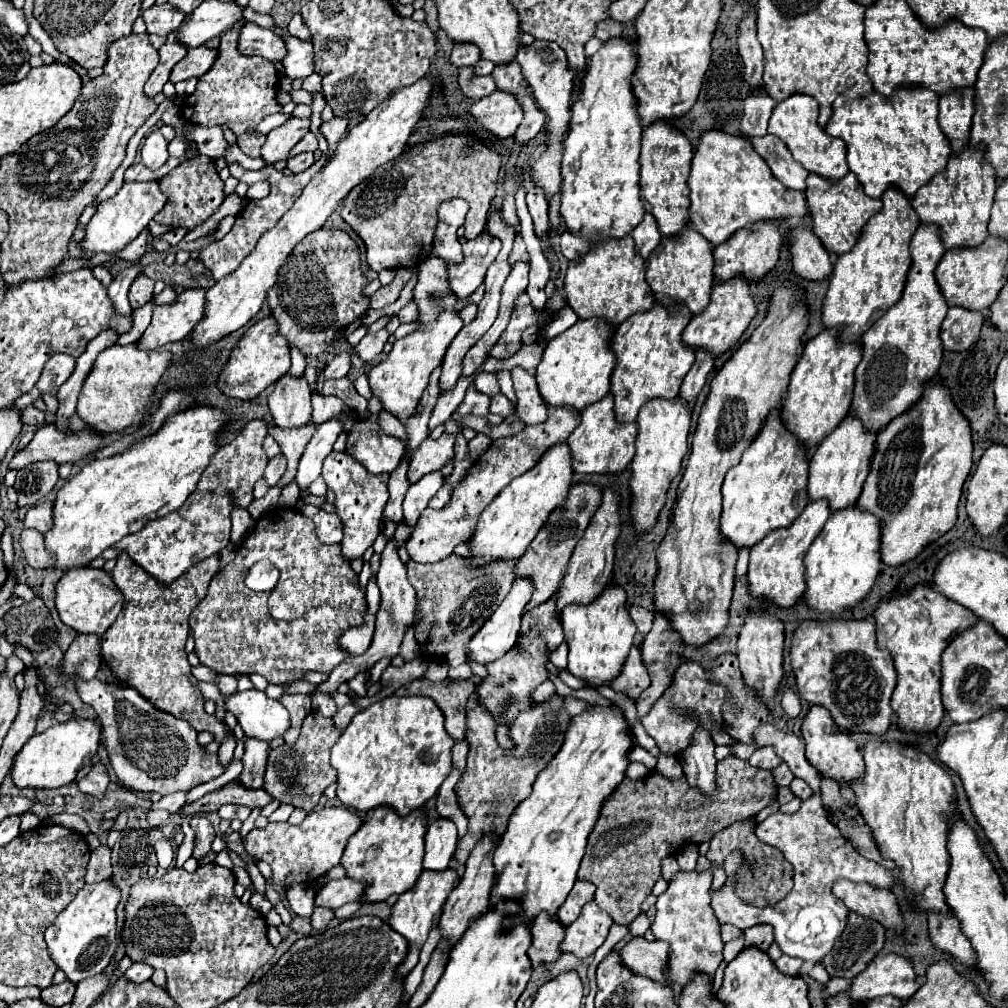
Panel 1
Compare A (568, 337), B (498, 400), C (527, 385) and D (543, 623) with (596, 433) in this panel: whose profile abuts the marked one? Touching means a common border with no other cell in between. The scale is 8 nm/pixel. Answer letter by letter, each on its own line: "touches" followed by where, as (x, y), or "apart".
A: touches (594, 402)
B: apart
C: apart
D: apart

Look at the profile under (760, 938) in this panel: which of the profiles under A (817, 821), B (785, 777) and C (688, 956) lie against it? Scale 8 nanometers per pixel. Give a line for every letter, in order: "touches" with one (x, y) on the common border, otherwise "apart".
A: touches (764, 923)
B: apart
C: apart

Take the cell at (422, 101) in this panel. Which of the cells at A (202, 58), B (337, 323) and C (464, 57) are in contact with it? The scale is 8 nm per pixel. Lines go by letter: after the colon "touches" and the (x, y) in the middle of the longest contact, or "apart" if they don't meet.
A: apart
B: touches (286, 259)
C: apart

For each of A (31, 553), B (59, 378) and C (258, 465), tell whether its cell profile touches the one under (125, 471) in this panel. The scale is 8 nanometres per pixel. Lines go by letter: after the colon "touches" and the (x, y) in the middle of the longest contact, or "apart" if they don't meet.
A: touches (46, 551)
B: apart
C: touches (173, 510)

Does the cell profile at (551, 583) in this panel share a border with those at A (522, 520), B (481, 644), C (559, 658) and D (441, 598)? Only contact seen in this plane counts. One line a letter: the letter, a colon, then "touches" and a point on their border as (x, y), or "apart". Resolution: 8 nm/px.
A: touches (546, 521)
B: touches (532, 591)
C: apart
D: touches (514, 568)

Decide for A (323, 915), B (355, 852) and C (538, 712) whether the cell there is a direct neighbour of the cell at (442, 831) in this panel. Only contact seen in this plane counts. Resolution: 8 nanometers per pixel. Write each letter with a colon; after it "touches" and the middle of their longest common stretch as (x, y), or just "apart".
A: apart
B: touches (424, 847)
C: touches (456, 847)

